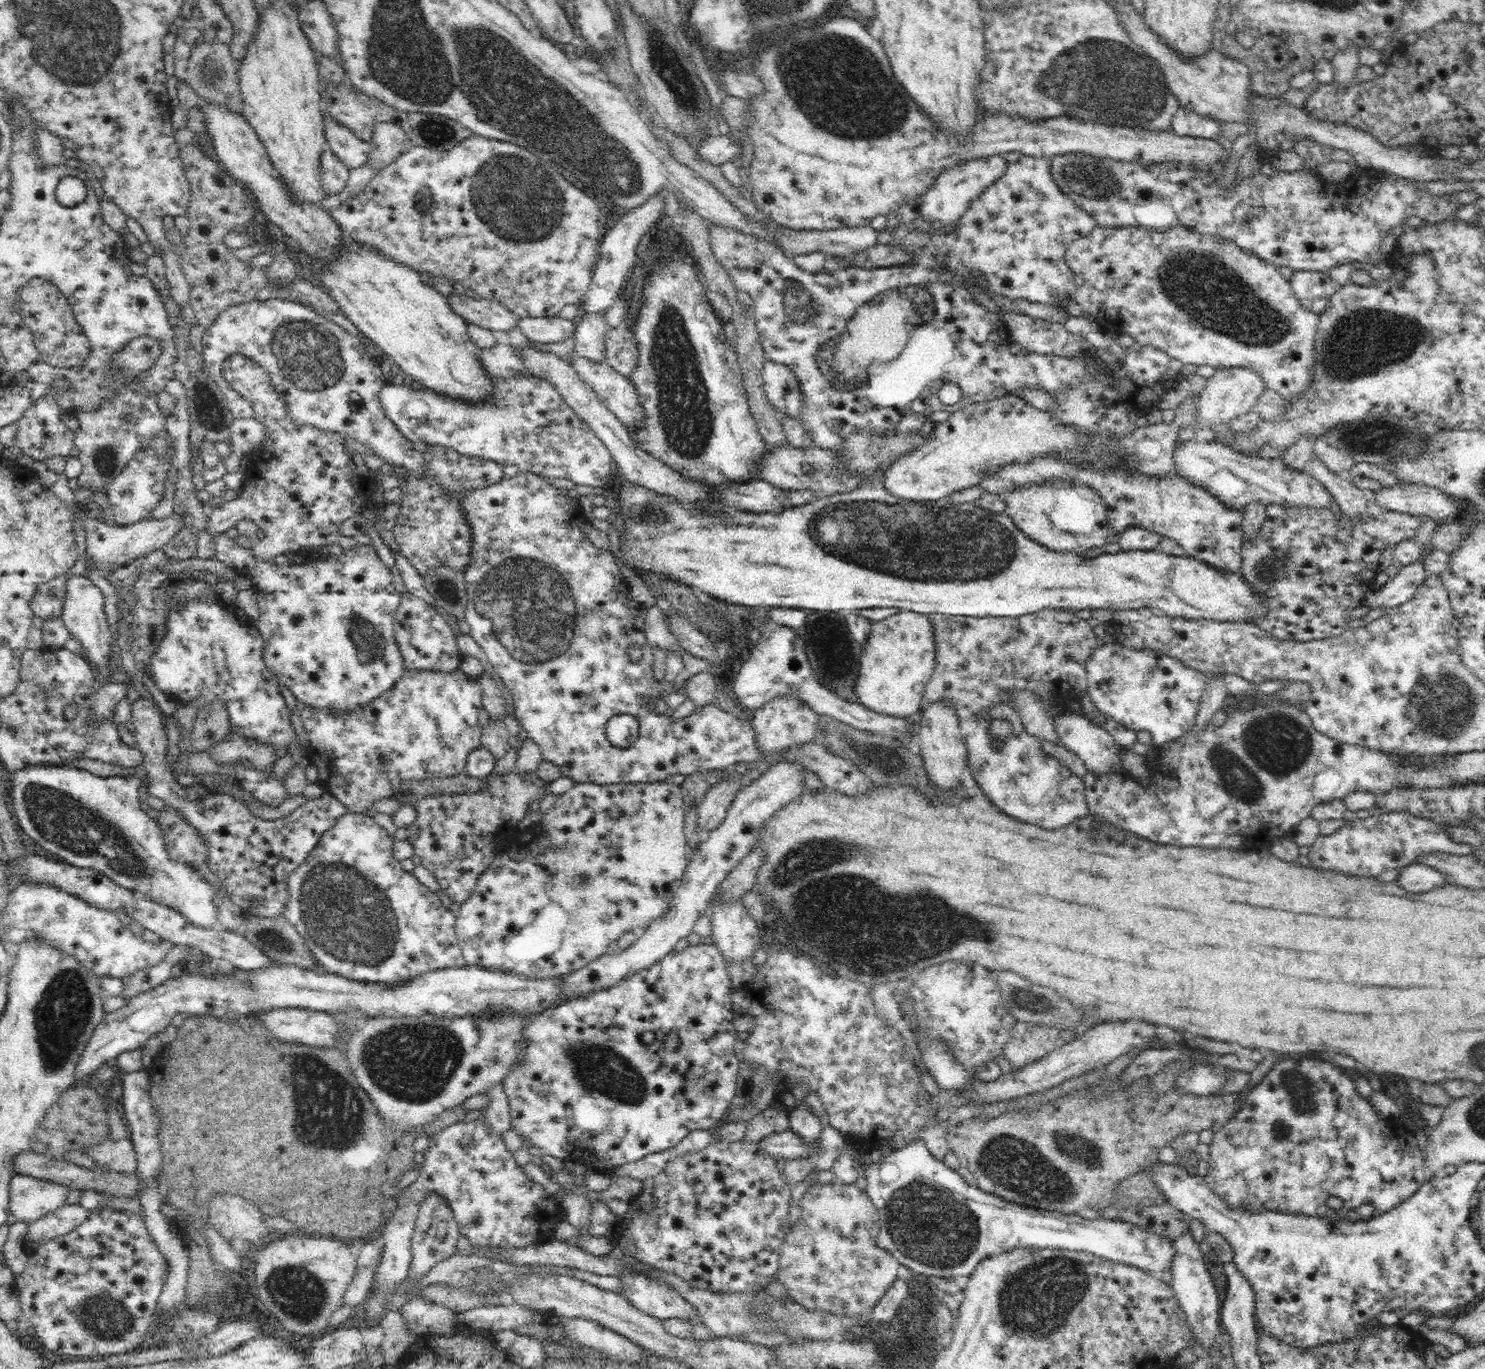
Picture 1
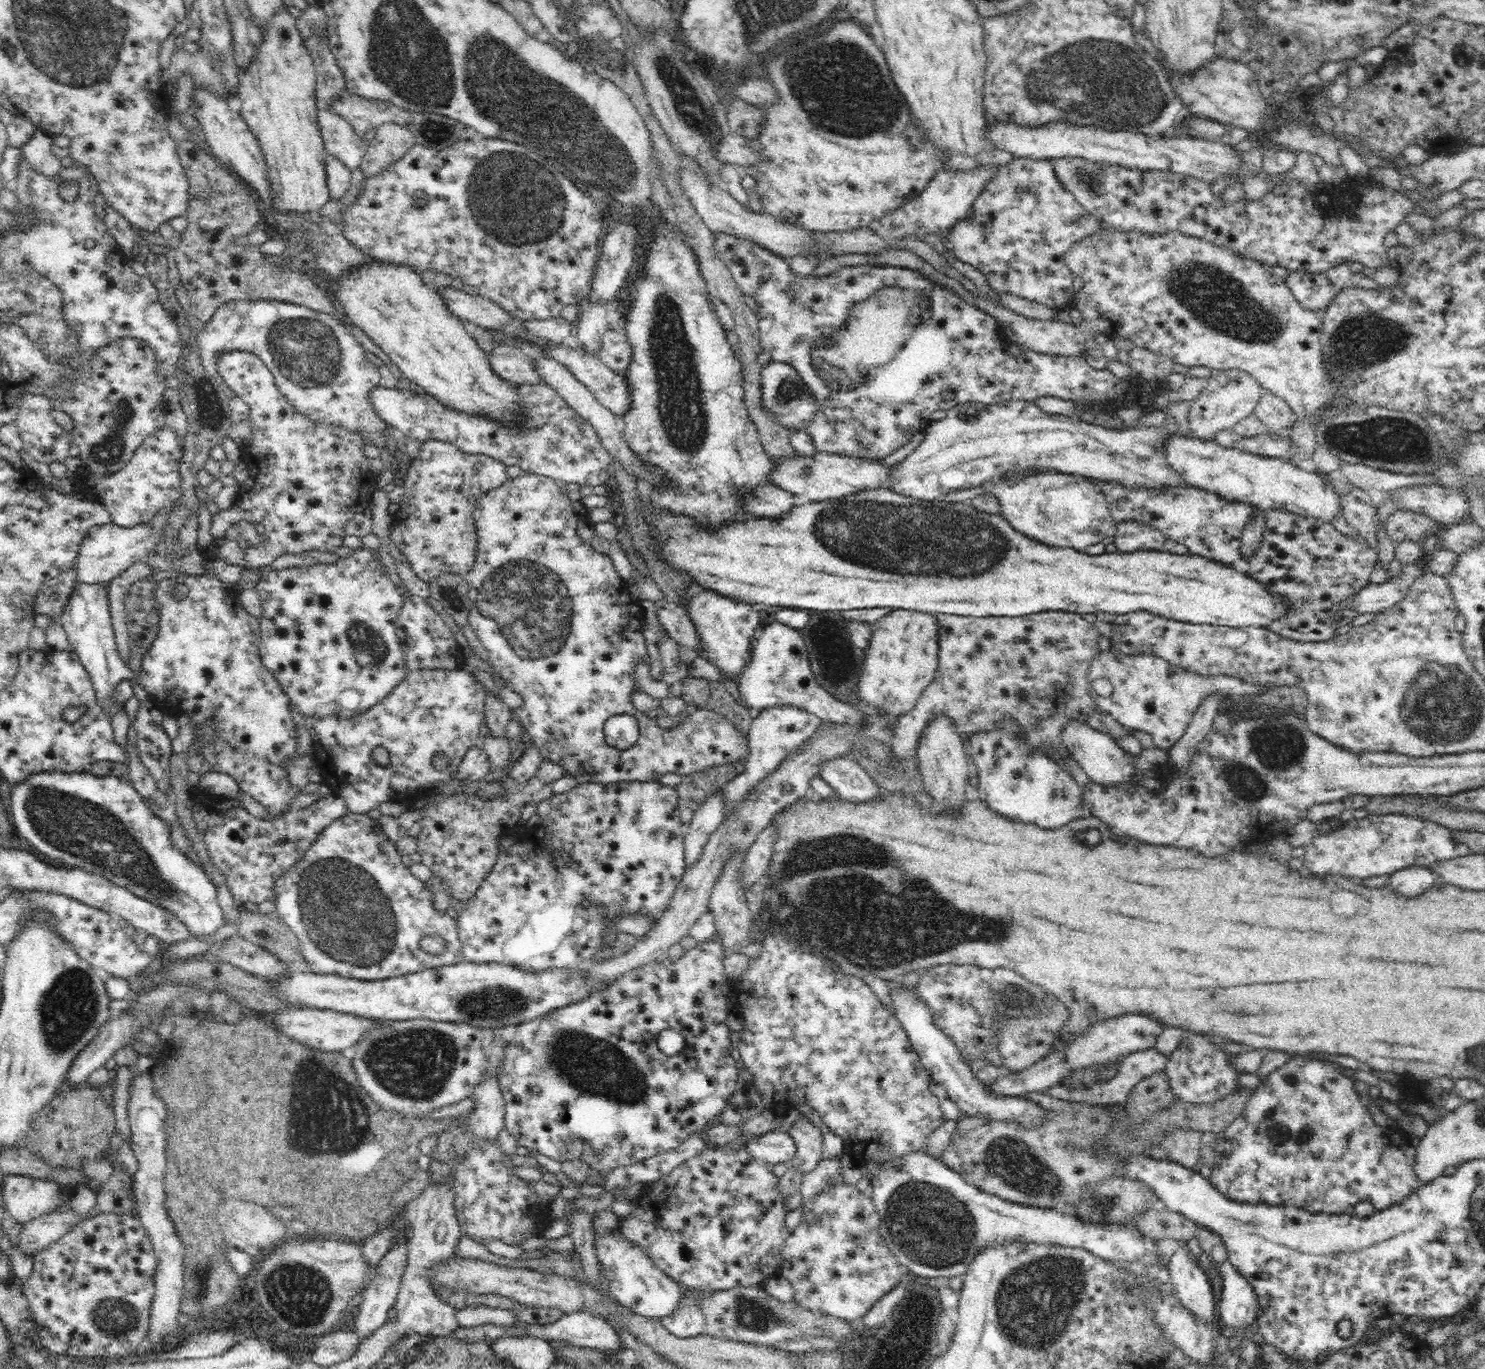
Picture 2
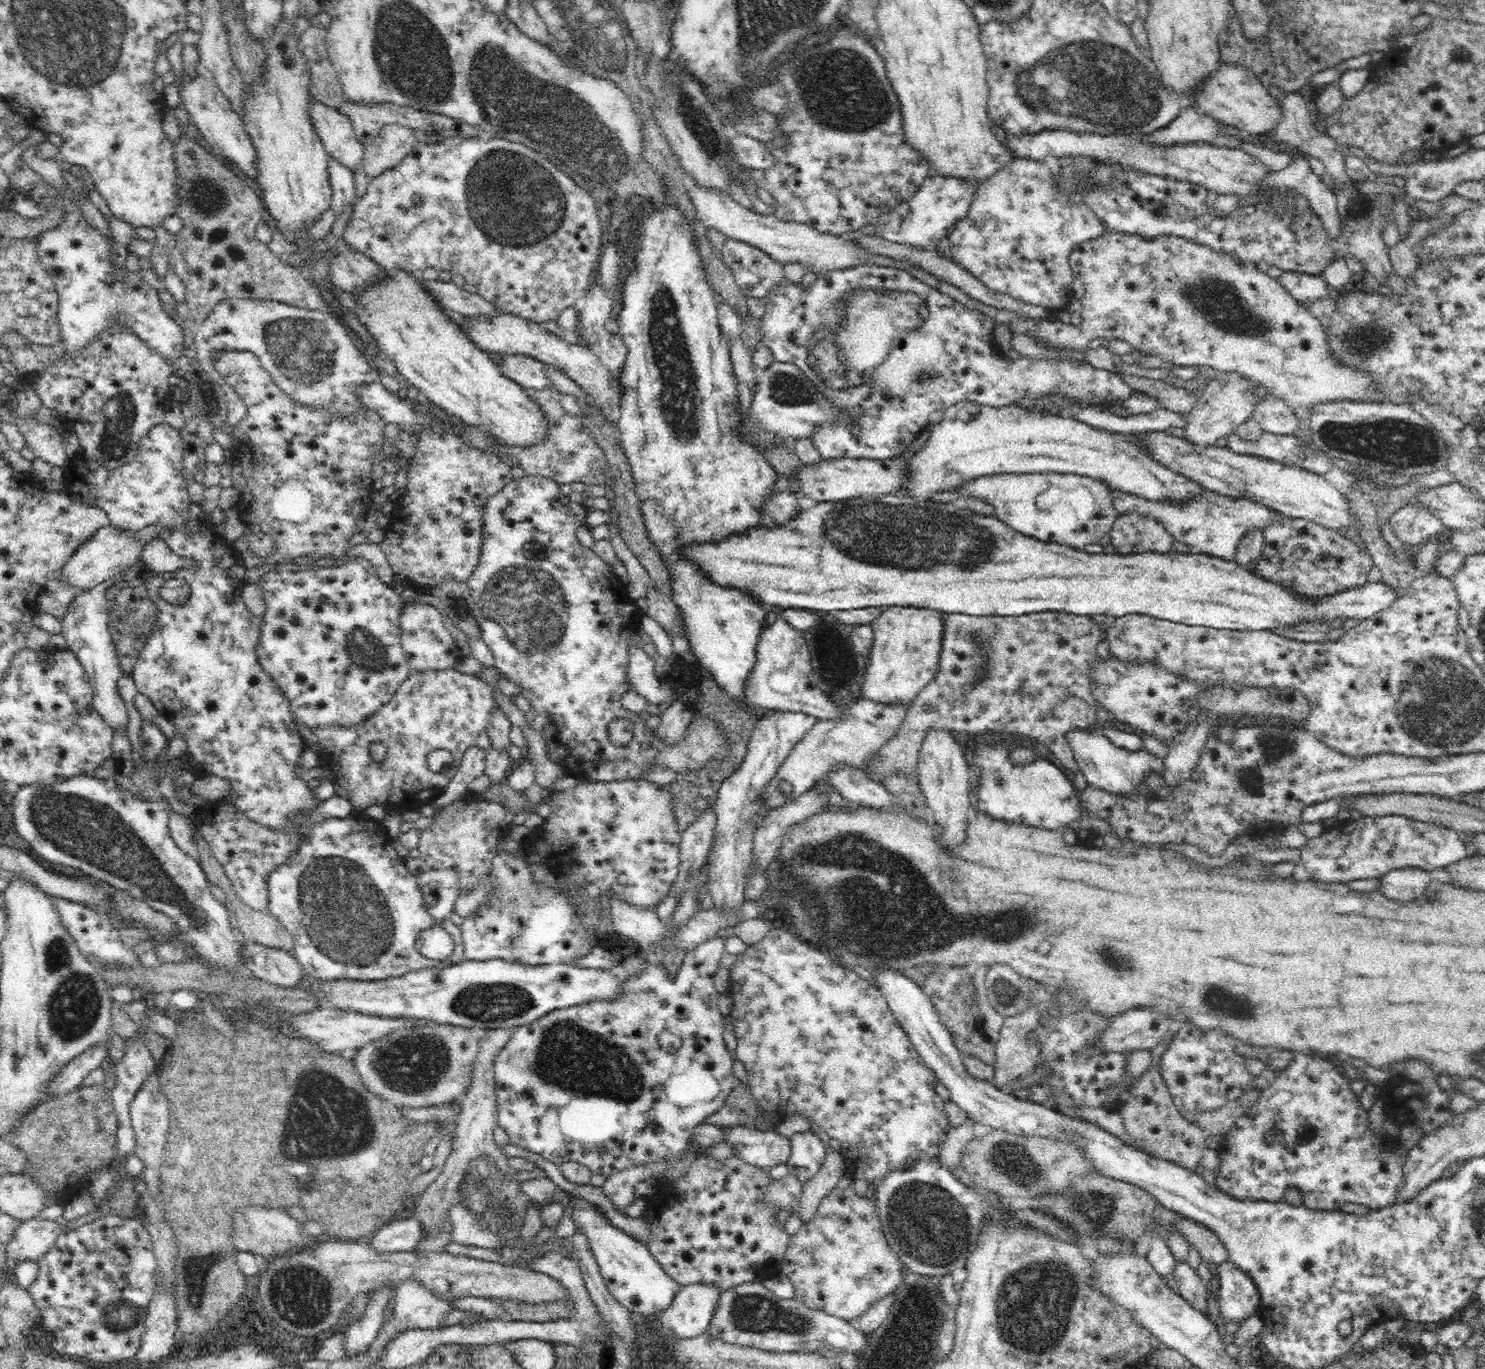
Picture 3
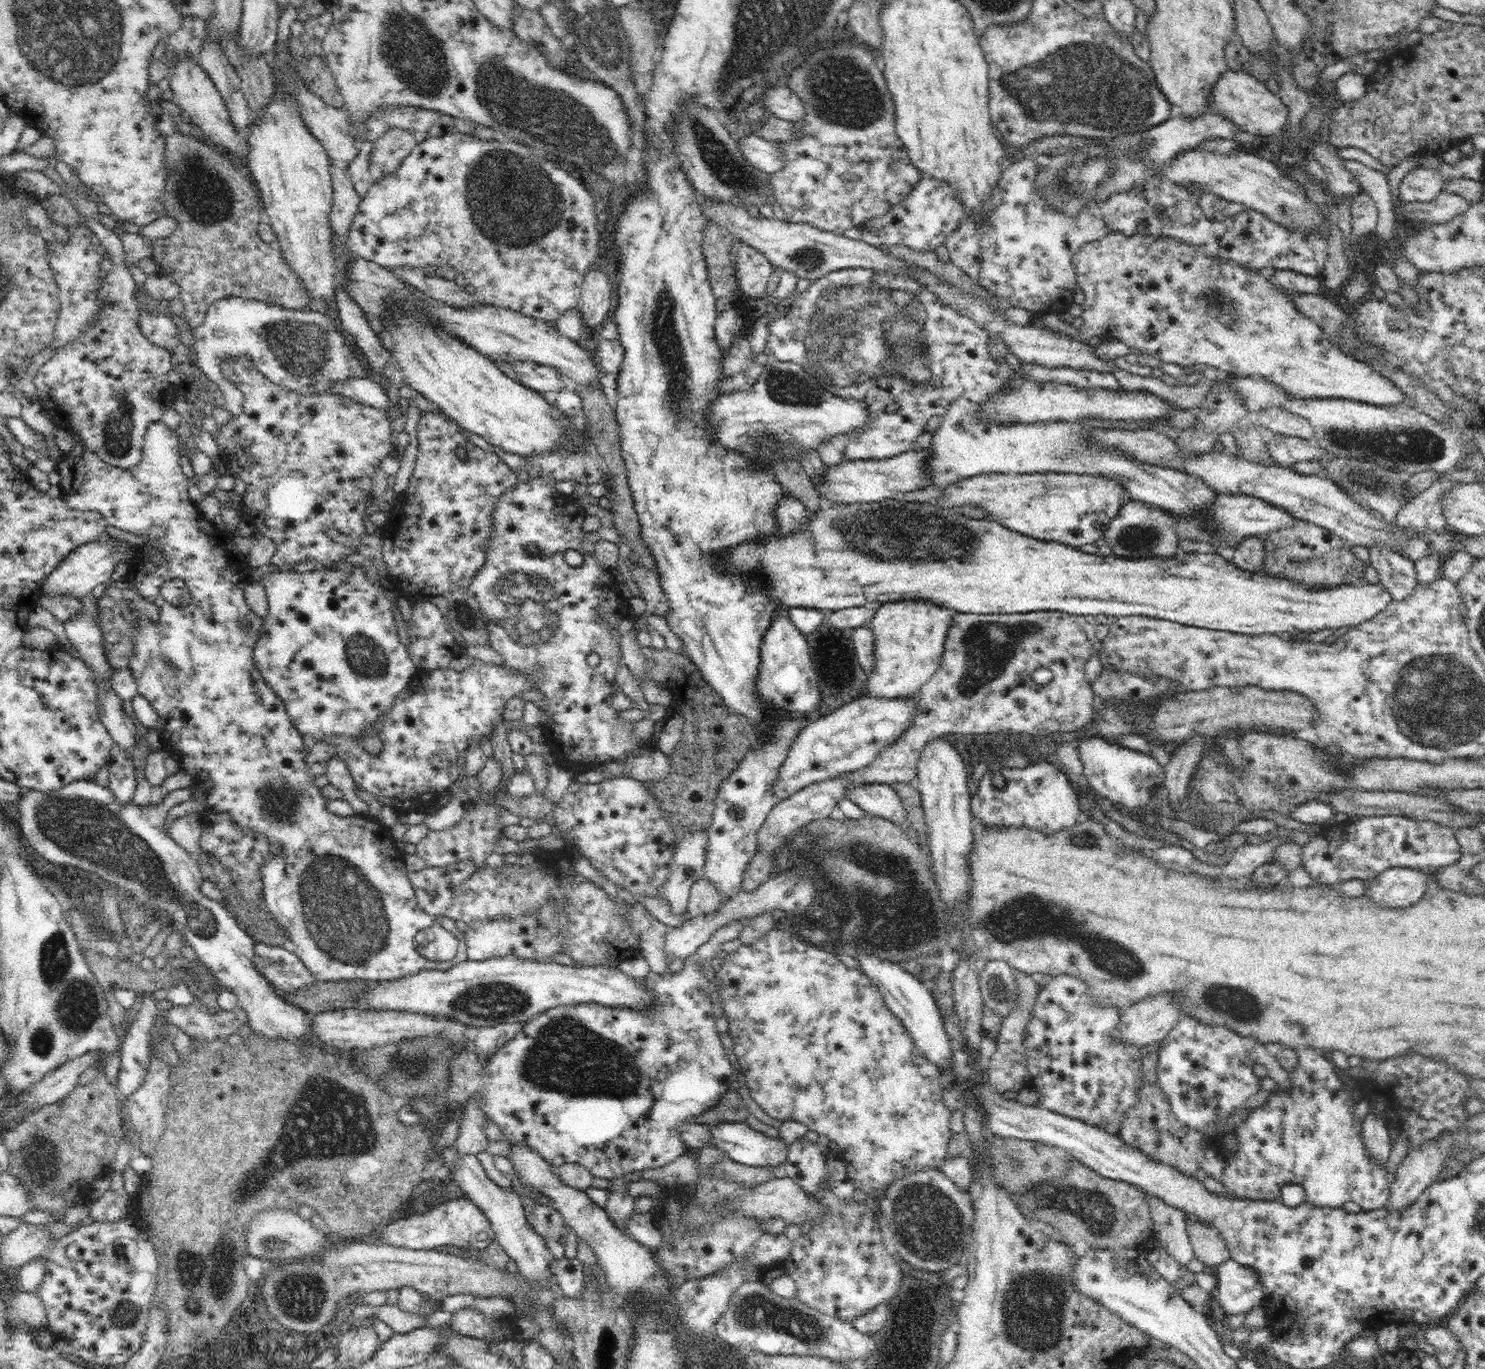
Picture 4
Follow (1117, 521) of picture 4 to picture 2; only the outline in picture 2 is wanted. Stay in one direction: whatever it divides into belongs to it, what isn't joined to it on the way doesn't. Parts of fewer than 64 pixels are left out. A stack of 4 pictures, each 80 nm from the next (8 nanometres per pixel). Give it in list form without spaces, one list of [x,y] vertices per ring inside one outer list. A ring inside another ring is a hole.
[[[1123,522],[1113,532],[1117,550],[1123,553],[1159,550],[1167,539],[1162,531],[1138,522]]]

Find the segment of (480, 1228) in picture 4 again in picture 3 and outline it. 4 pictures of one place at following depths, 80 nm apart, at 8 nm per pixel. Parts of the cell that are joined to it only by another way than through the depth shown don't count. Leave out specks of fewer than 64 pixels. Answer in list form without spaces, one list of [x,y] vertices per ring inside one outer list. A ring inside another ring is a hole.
[[[452,1206],[451,1220],[454,1225],[453,1242],[459,1243],[465,1249],[473,1246],[508,1254],[502,1237],[476,1228],[476,1224],[472,1222],[472,1216],[468,1216],[468,1211],[464,1207]],[[408,1214],[402,1219],[396,1219],[384,1225],[375,1232],[368,1247],[376,1254],[390,1254],[407,1252],[416,1246],[420,1238],[420,1225],[415,1219],[410,1219]]]

